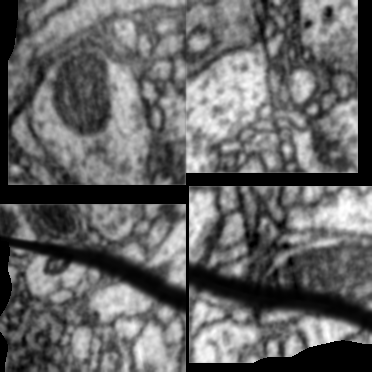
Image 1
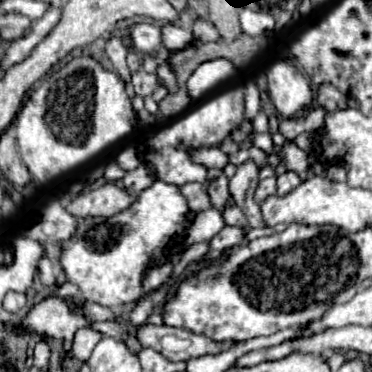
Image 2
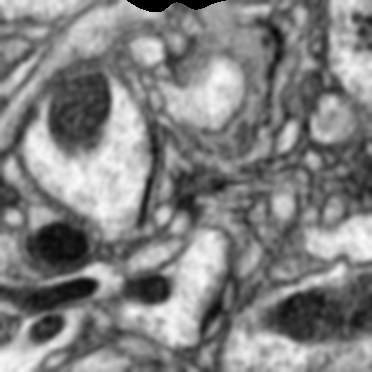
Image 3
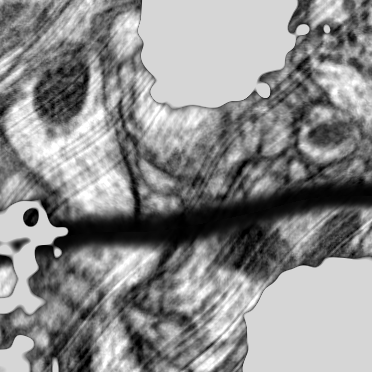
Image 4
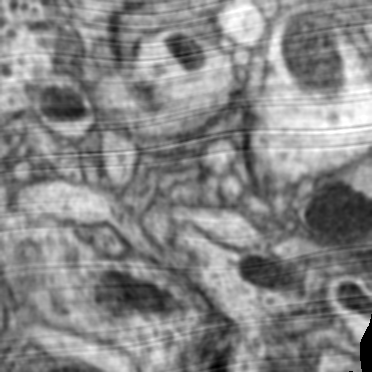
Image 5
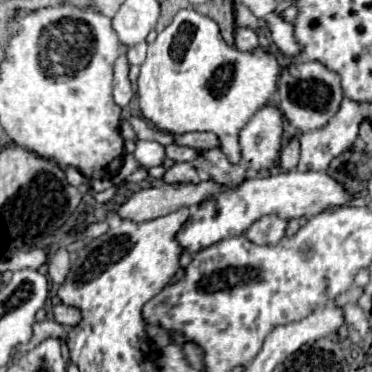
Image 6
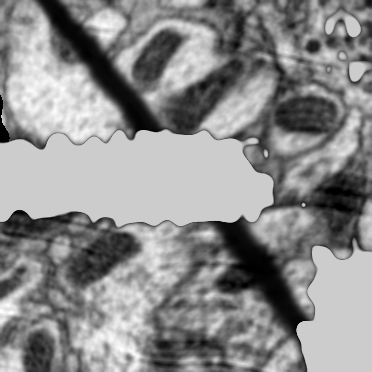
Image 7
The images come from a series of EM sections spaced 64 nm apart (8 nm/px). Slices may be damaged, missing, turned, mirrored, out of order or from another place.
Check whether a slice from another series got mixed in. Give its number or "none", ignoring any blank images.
none

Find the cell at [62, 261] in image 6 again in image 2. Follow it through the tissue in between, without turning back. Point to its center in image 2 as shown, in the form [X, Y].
[46, 273]

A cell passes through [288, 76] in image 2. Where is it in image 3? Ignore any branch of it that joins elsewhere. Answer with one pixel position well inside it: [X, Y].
[334, 121]

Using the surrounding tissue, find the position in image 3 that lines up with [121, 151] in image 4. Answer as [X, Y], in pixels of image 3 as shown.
[150, 140]

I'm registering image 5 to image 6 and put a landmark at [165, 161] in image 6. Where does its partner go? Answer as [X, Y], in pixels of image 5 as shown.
[206, 166]

